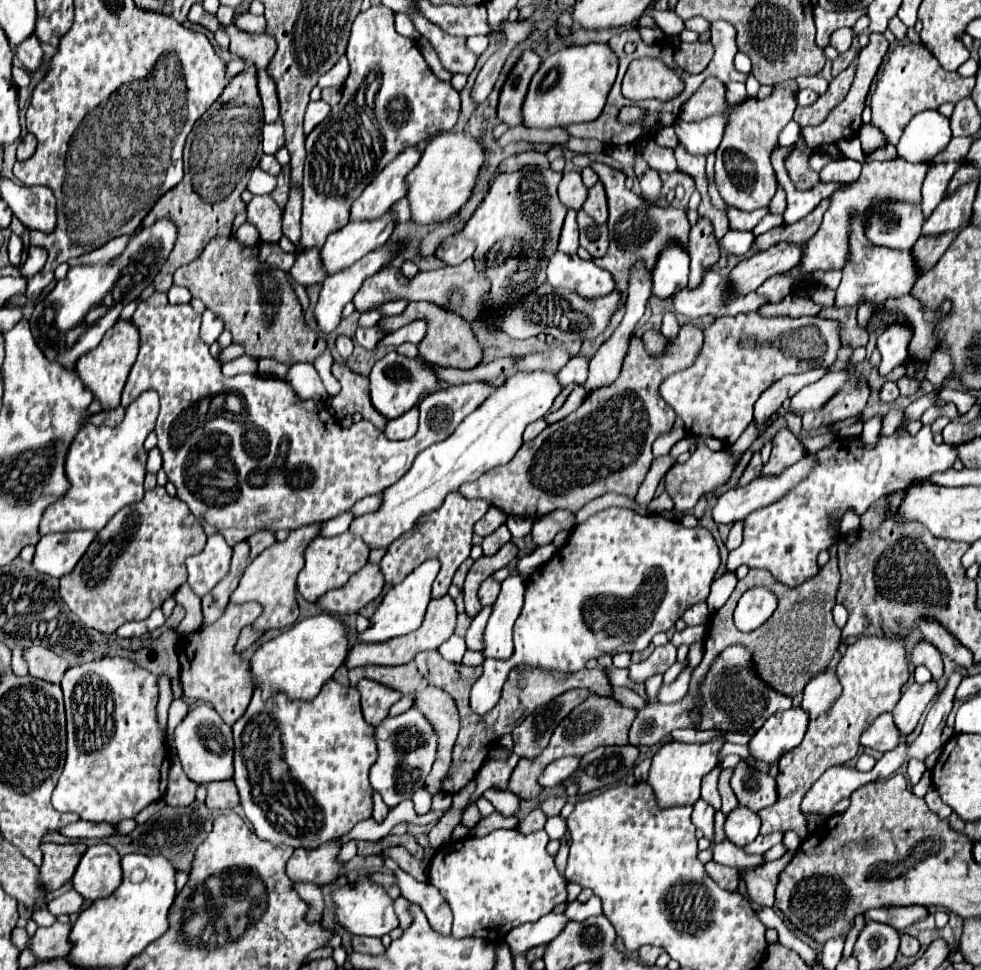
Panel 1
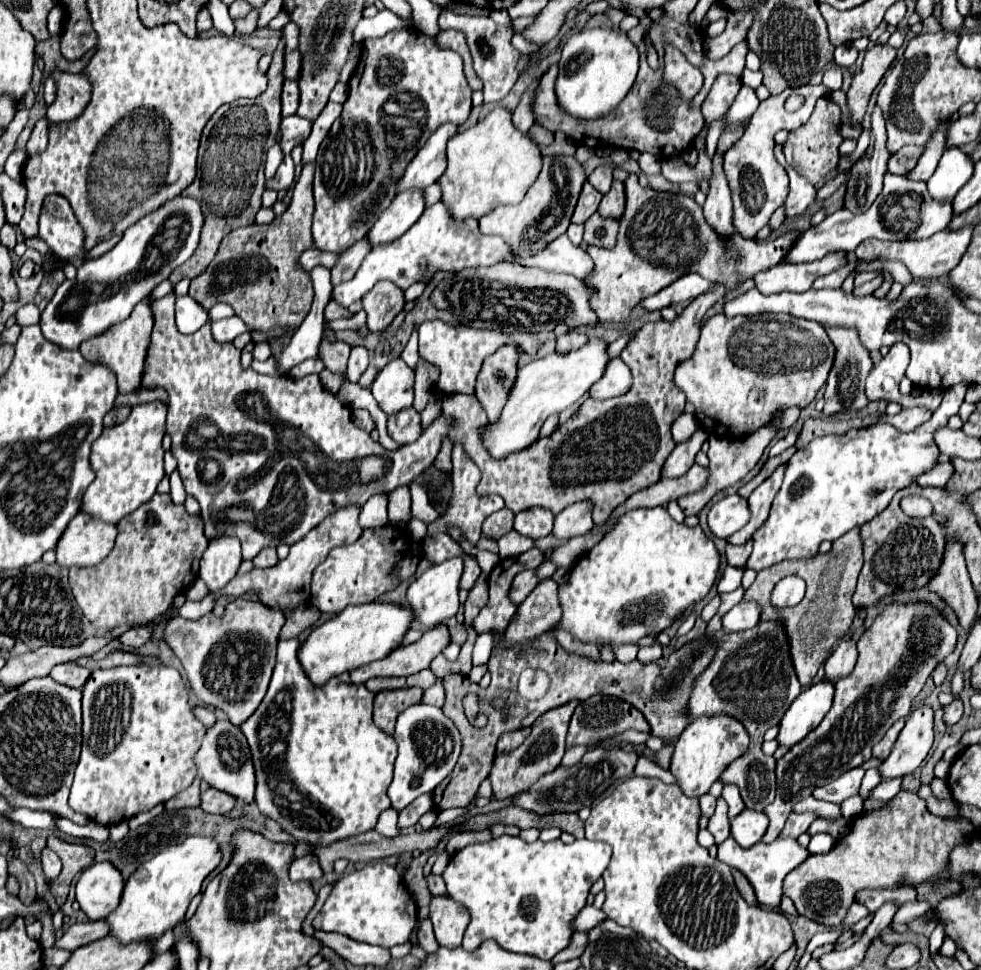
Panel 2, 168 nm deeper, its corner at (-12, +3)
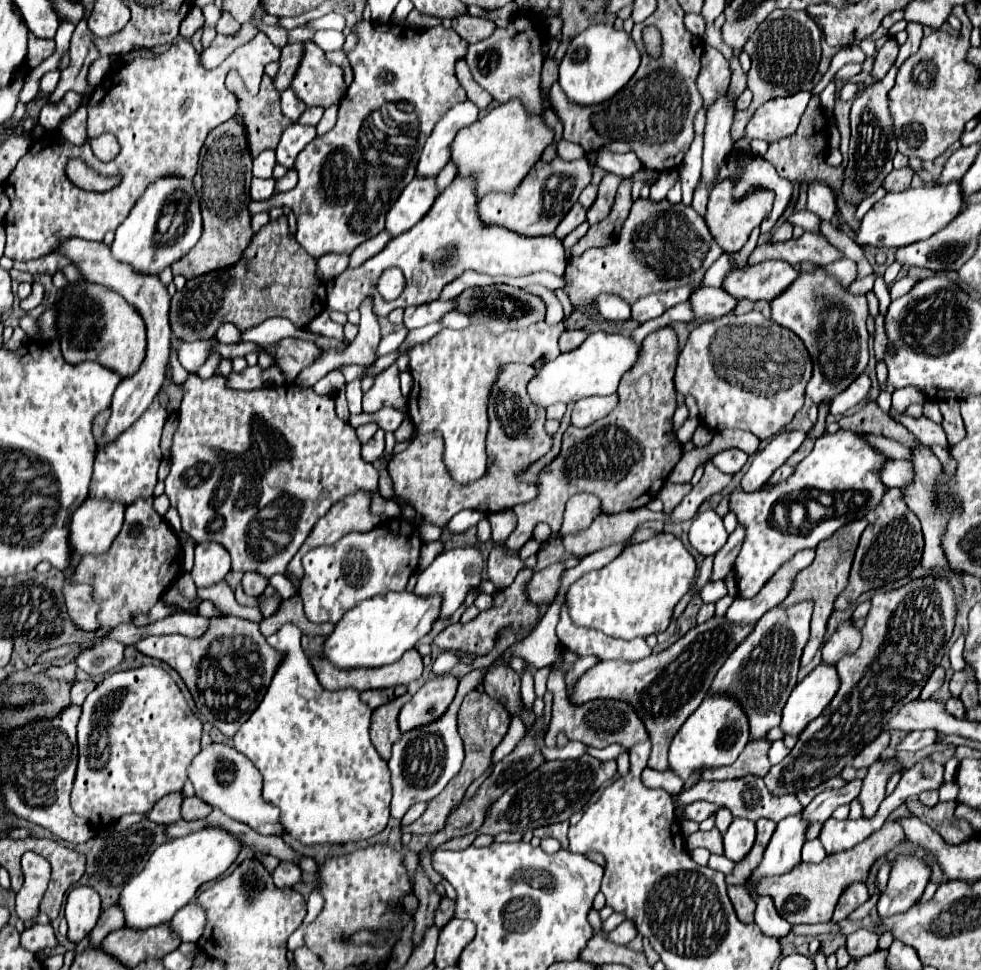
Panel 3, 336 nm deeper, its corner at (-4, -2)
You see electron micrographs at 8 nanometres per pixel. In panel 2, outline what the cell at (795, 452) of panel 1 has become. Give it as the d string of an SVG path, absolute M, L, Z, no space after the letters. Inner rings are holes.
M787 463L779 465L779 467L773 471L773 475L771 475L769 479L765 479L765 481L751 493L751 497L749 497L751 519L749 519L749 523L747 523L743 529L739 529L737 533L733 533L733 535L729 537L729 543L739 545L739 543L745 543L749 537L753 537L755 529L757 529L757 527L767 519L767 515L769 515L771 503L773 503L775 495L777 495L779 489L781 489L785 471L787 471Z

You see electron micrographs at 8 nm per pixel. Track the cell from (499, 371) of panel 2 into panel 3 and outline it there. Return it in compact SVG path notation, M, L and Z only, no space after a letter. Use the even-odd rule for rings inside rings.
M509 364L501 370L497 384L493 386L489 400L489 432L487 432L487 456L493 458L493 464L487 468L483 478L459 486L447 474L443 466L443 438L437 432L415 436L405 452L397 454L387 470L393 480L393 490L401 498L409 498L417 514L435 526L445 528L447 522L461 510L479 510L483 514L511 510L517 504L529 502L537 494L537 486L521 484L517 474L525 472L533 462L543 458L551 446L553 438L545 432L545 410L535 406L527 394L527 382L535 378L537 370L531 366Z

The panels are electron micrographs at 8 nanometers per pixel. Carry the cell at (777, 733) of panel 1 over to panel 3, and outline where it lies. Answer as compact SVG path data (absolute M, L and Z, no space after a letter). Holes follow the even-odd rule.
M819 664L813 668L791 692L785 708L781 728L785 734L801 734L805 726L815 720L839 690L839 676L835 666Z

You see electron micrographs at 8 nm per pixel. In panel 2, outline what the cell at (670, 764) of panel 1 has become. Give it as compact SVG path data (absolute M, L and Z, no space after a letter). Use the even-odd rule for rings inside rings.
M727 715L697 717L679 735L669 769L687 797L701 797L709 793L711 785L729 767L729 763L733 763L737 757L741 757L747 751L747 745L749 745L749 735L737 719Z

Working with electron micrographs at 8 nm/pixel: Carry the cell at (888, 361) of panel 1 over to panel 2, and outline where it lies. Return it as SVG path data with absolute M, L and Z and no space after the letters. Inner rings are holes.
M891 345L889 353L883 357L879 365L873 367L871 375L867 377L865 393L869 401L895 401L899 393L899 383L905 377L905 369L909 365L909 349L907 345Z

